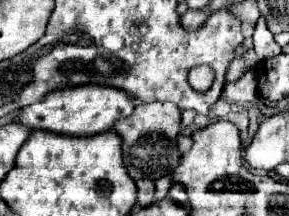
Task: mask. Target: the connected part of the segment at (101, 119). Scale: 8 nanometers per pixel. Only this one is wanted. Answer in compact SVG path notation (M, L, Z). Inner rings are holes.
M82 84L72 88L54 90L44 100L22 108L18 120L34 130L52 130L58 134L68 136L90 136L104 130L110 130L118 120L132 116L136 110L136 100L114 86L102 86L102 84Z

